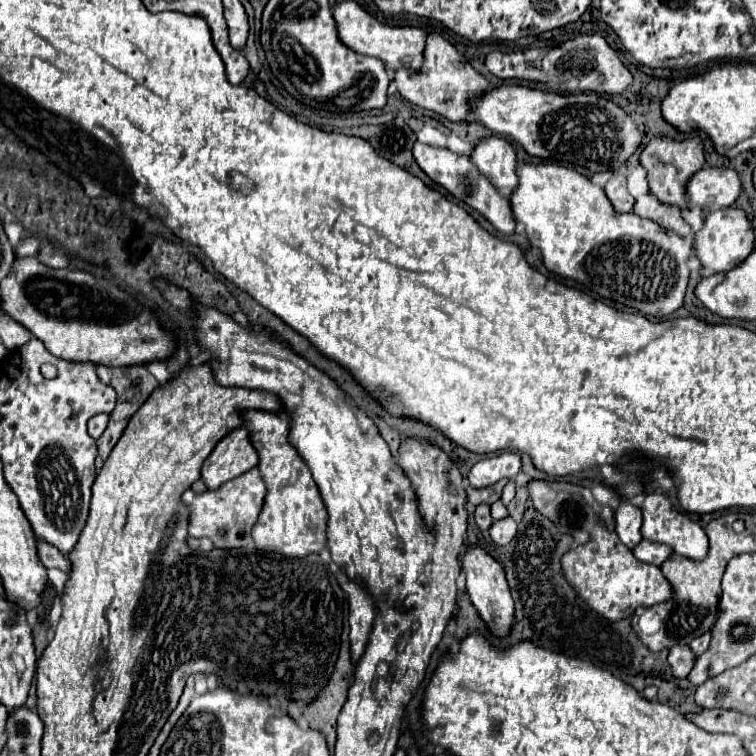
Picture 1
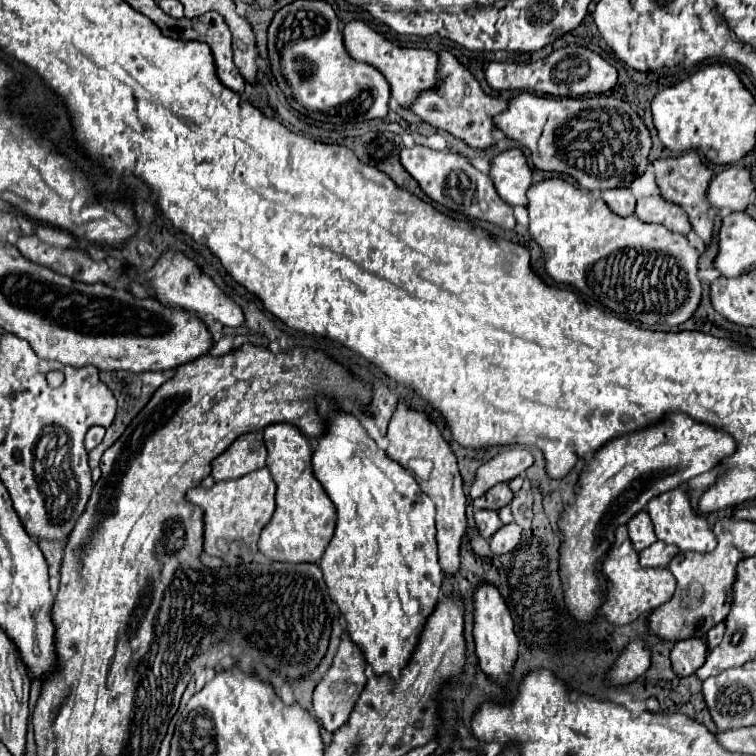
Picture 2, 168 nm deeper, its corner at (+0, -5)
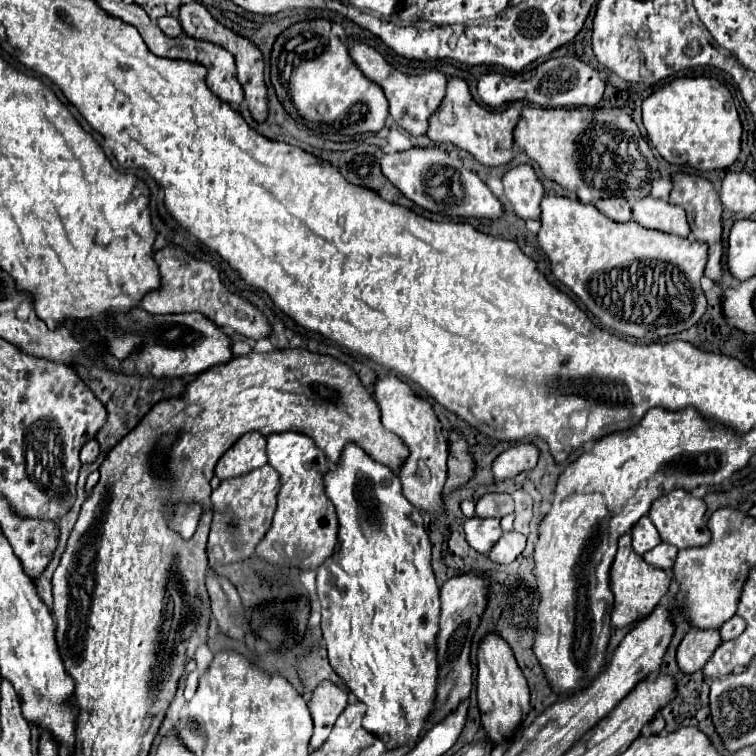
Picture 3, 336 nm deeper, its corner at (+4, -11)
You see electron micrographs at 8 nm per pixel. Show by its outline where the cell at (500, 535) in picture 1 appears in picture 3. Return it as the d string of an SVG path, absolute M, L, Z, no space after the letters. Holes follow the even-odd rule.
M503 532L503 536L497 540L497 544L491 548L489 558L499 564L507 564L509 560L515 560L523 548L525 548L525 536L519 532Z

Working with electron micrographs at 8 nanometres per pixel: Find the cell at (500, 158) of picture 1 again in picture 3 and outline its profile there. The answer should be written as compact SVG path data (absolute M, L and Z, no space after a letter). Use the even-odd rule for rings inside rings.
M519 164L511 168L503 178L503 194L507 196L507 202L515 210L515 214L523 220L527 218L539 218L539 202L545 194L543 184L539 182L535 170L529 164Z

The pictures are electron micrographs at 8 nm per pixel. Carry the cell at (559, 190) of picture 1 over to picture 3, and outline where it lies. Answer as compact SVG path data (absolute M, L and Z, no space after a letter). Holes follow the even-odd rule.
M545 196L541 200L541 228L537 240L551 262L553 276L561 284L565 284L571 292L575 292L587 306L587 310L591 310L591 314L599 318L599 322L607 330L621 332L637 340L645 338L647 334L649 334L647 340L659 340L697 324L707 306L705 294L699 286L699 278L703 276L707 260L705 244L689 242L687 238L679 238L659 230L645 230L643 226L631 220L631 206L625 198L603 198L595 206L581 204L579 200L571 200L567 196Z

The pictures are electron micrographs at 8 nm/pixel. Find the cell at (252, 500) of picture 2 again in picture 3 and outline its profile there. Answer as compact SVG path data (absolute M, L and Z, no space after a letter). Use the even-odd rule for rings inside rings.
M265 464L239 478L223 480L219 488L211 494L213 522L211 522L209 546L219 544L223 548L225 564L243 562L253 556L255 546L271 526L271 518L277 506L275 502L277 492L279 492L279 474L269 464Z

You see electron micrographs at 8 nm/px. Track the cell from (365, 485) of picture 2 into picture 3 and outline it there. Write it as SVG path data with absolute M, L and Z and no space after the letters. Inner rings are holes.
M349 442L335 468L325 472L325 492L329 500L335 506L337 520L339 520L339 540L335 546L335 552L317 568L317 594L321 600L321 630L325 638L325 646L329 652L329 662L335 668L335 672L347 682L347 688L367 706L363 726L371 730L373 734L379 734L385 740L387 748L409 744L413 746L421 738L421 726L427 714L433 708L435 700L435 678L437 678L437 664L435 664L435 636L439 628L439 586L435 582L435 574L431 568L431 542L423 528L423 516L421 512L403 496L401 492L401 480L399 476L385 464L373 460L365 454L363 448L359 448L355 442Z

